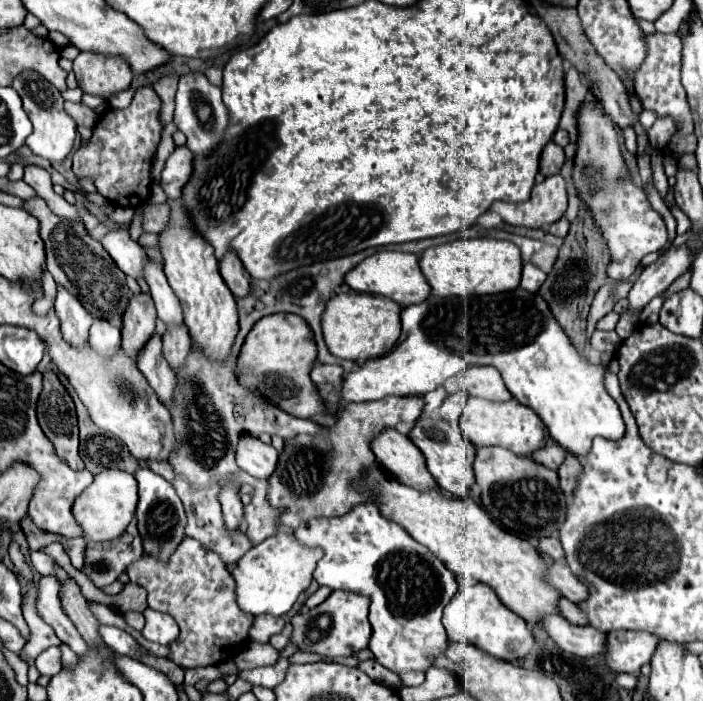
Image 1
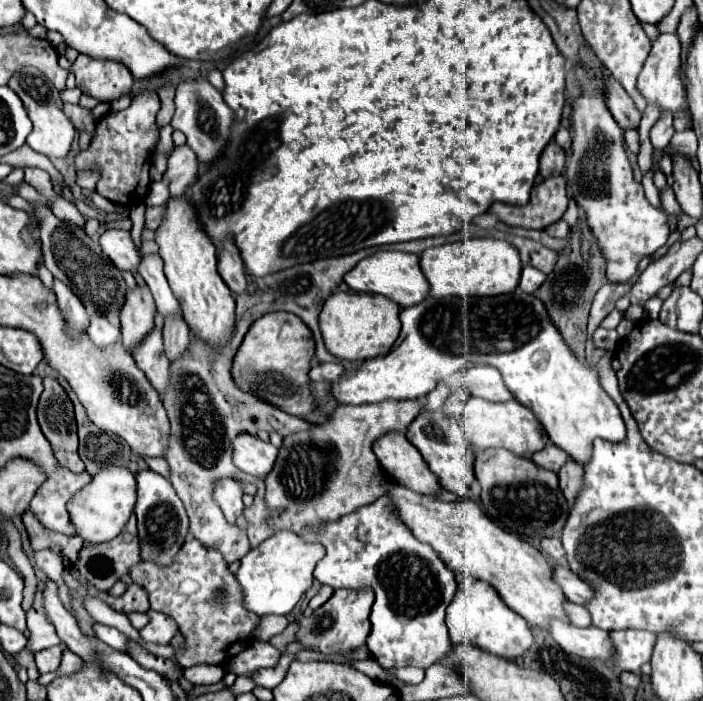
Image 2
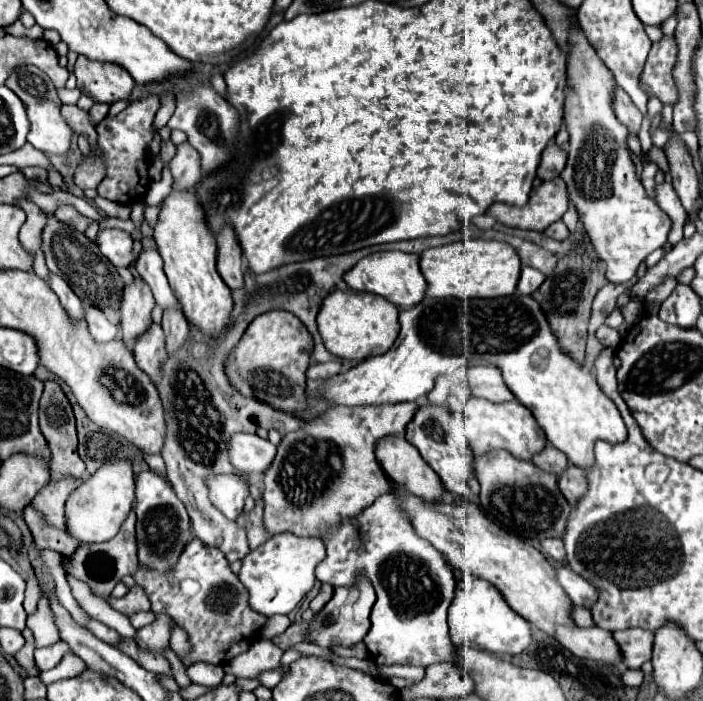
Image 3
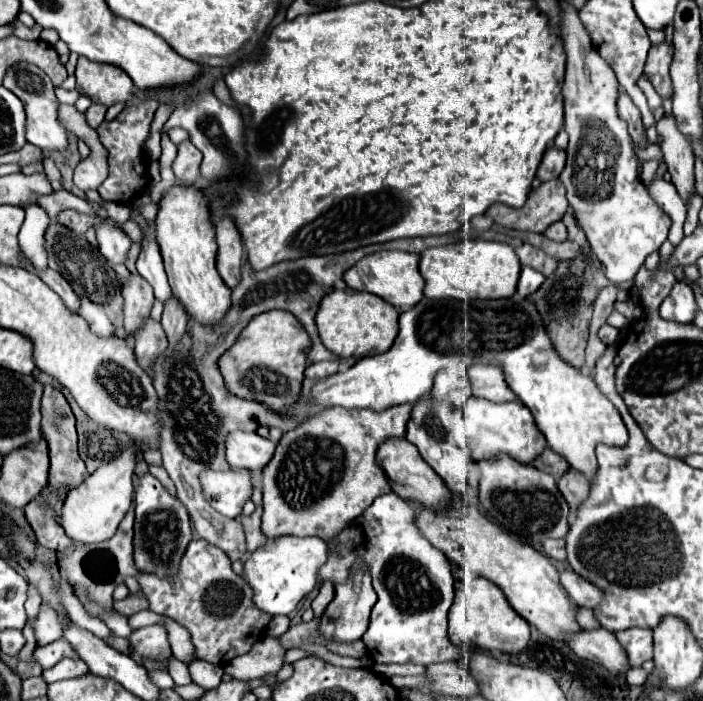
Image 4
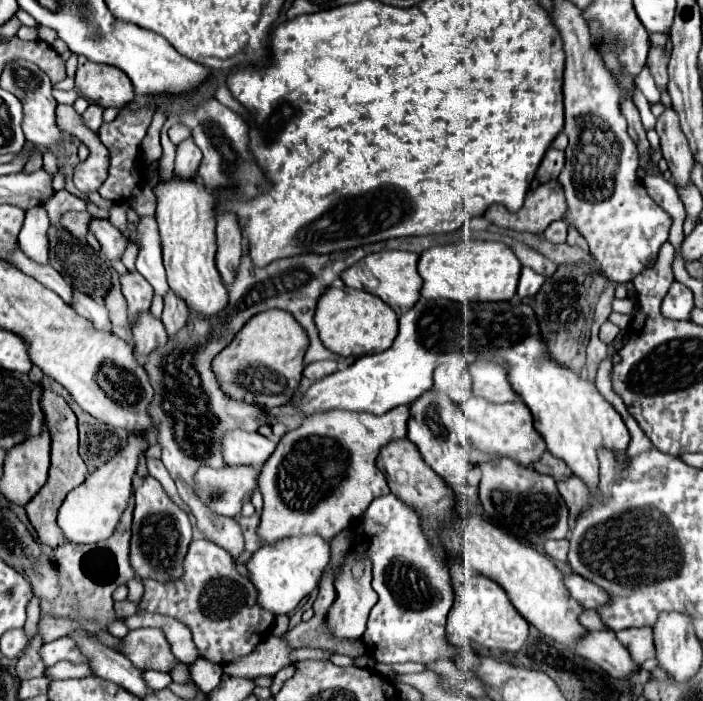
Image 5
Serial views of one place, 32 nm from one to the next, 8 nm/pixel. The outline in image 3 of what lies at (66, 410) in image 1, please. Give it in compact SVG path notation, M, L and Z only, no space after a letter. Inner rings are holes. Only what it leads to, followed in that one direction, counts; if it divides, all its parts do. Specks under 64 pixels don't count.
M44 382L44 394L42 394L42 400L40 400L40 430L42 430L48 446L50 446L52 480L60 480L60 478L66 478L66 476L80 480L86 474L86 466L76 452L76 446L78 446L76 420L74 420L72 406L70 406L68 398L64 396L62 388L56 382Z

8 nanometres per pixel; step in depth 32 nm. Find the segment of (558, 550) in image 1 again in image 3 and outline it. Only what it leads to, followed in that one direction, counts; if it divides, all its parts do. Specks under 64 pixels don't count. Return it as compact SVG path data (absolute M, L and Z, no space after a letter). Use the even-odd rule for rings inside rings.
M548 538L548 540L542 540L542 548L544 548L544 552L546 552L550 558L554 558L554 560L558 560L558 562L562 562L562 560L566 558L562 538Z

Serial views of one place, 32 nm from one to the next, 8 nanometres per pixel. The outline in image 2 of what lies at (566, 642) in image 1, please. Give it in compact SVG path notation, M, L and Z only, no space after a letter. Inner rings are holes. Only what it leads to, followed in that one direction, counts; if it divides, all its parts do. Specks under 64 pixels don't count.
M552 620L552 638L570 654L580 658L600 658L610 660L614 656L614 644L610 640L610 634L596 628L576 628L566 622Z

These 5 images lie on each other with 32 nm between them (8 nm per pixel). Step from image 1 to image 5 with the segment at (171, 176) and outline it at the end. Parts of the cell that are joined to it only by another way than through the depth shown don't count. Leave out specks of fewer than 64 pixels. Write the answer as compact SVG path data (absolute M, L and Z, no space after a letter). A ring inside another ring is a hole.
M192 138L180 142L176 146L176 162L174 162L174 170L176 174L180 174L182 178L194 178L198 172L202 160L202 152L200 148L194 144Z

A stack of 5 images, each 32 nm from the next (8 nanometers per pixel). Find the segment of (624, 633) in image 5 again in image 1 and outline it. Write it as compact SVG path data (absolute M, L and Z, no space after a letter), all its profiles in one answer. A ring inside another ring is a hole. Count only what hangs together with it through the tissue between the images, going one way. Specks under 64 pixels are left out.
M638 630L608 632L606 664L614 672L628 672L638 676L642 664L650 662L656 644L658 638L648 632L638 632Z

